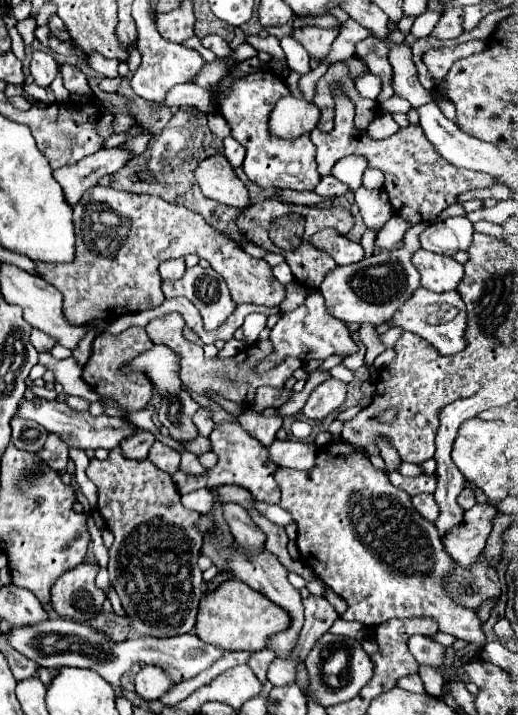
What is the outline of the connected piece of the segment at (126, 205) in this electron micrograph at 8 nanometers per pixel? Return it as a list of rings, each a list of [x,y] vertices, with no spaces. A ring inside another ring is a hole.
[[[92,187],[74,205],[76,227],[76,259],[68,265],[36,263],[38,273],[64,295],[64,317],[70,325],[80,327],[94,319],[112,321],[126,313],[152,309],[162,305],[158,265],[166,259],[194,253],[206,259],[218,271],[236,303],[256,303],[264,307],[278,307],[286,297],[286,287],[276,281],[272,267],[264,259],[254,259],[242,247],[212,231],[212,227],[186,207],[166,203],[152,195],[124,193],[110,187]],[[100,209],[112,211],[118,221],[114,225],[100,223]]]

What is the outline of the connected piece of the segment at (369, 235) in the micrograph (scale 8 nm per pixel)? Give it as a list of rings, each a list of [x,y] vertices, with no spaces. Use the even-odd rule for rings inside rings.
[[[367,229],[361,238],[360,244],[365,251],[365,258],[370,257],[374,251],[374,241],[379,231],[372,231]]]

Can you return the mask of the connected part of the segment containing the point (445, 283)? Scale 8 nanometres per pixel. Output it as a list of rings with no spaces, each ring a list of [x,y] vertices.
[[[416,251],[412,257],[412,263],[416,265],[422,287],[434,293],[446,293],[454,291],[458,283],[464,277],[464,267],[456,263],[452,257],[430,253],[430,251]]]

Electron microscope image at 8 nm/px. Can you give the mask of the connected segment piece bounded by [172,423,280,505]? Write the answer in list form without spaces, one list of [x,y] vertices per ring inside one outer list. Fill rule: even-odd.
[[[238,423],[216,425],[210,439],[212,439],[212,451],[218,455],[218,465],[212,467],[208,473],[204,473],[200,477],[174,473],[172,479],[174,479],[180,493],[190,493],[190,491],[196,491],[200,487],[240,485],[240,487],[246,487],[258,501],[264,501],[264,503],[270,503],[270,505],[280,503],[280,487],[274,479],[274,473],[276,473],[278,465],[270,459],[268,447],[264,447],[258,439],[248,435]]]

